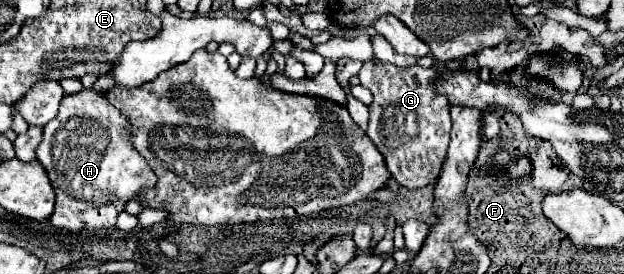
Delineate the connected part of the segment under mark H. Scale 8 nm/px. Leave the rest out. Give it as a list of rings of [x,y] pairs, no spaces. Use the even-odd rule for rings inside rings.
[[[92,89],[62,97],[60,111],[44,125],[44,139],[38,147],[38,161],[56,191],[56,207],[50,215],[54,227],[72,231],[112,227],[136,189],[156,183],[156,175],[128,141],[126,125],[126,117]]]

